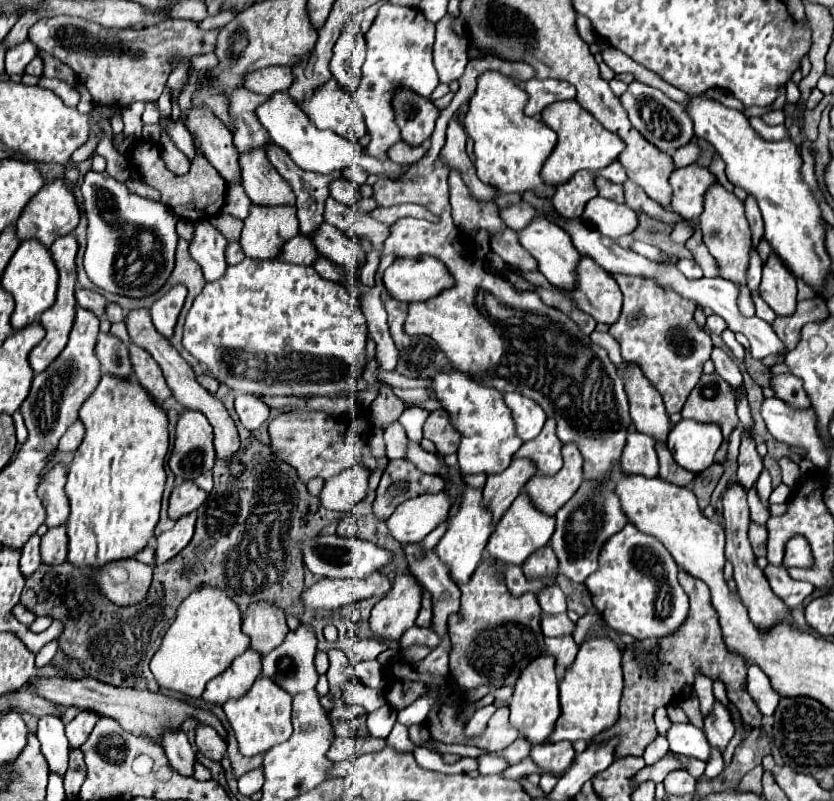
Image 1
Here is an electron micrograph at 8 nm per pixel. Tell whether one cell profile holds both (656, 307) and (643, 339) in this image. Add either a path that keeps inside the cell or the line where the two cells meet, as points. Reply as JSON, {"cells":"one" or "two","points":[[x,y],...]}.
{"cells":"one","points":[[659,320]]}

